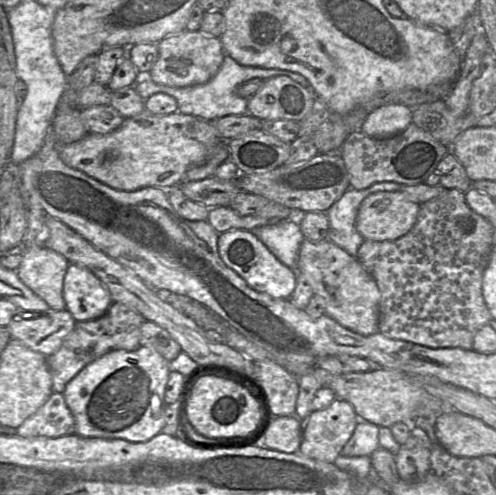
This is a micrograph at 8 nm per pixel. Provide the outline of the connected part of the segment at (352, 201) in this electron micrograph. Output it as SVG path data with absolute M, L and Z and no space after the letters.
M377 182L363 190L348 188L342 197L325 212L329 220L328 239L351 256L356 257L364 241L355 226L361 202L372 193L401 189L402 185L396 182Z

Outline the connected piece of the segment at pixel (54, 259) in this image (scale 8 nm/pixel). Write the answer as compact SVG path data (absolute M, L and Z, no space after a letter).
M26 246L16 273L50 309L64 310L63 285L69 264L63 255L51 249Z

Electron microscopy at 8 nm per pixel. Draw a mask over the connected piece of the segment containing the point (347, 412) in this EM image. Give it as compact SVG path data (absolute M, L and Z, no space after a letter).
M336 397L324 409L312 411L303 422L298 451L306 457L333 463L357 425L352 405Z

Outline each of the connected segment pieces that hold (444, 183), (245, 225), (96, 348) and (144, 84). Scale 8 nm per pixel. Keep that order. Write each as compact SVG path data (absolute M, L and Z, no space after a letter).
M448 152L438 163L435 170L426 178L424 183L428 186L457 189L465 193L471 188L472 182L468 178L463 165L452 152Z
M228 206L210 208L207 221L219 234L232 229L252 231L279 222L255 215L240 215Z
M112 302L106 313L99 318L76 322L61 347L47 357L53 392L63 393L67 383L85 366L107 352L117 349L131 351L139 348L140 327L144 321L144 317L130 307Z
M225 54L222 65L216 75L208 82L195 86L176 88L154 83L147 75L140 76L134 84L134 88L139 96L146 100L150 96L157 93L164 93L172 96L177 102L178 111L182 114L192 115L206 121L213 121L230 115L245 115L248 114L248 99L240 97L236 91L238 87L254 78L259 78L263 81L275 76L288 76L293 81L301 84L303 87L311 90L310 83L298 73L280 69L264 69L258 67L247 67L238 64L233 58Z

